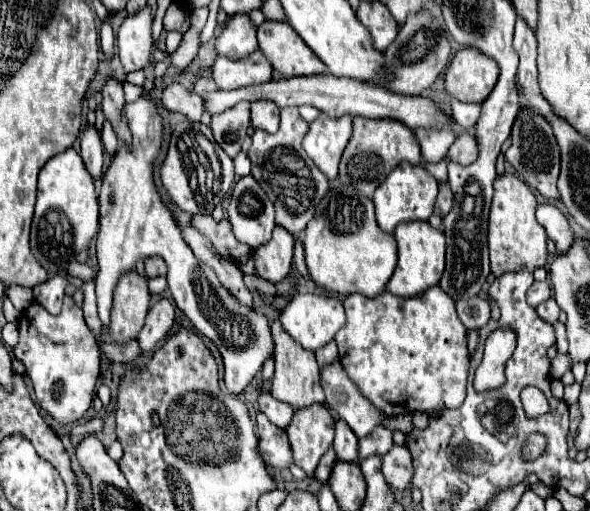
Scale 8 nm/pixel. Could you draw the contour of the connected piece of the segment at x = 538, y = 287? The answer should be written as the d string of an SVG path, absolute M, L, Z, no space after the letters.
M535 281L527 291L527 303L531 307L537 307L539 303L547 301L551 297L551 285L547 281Z

